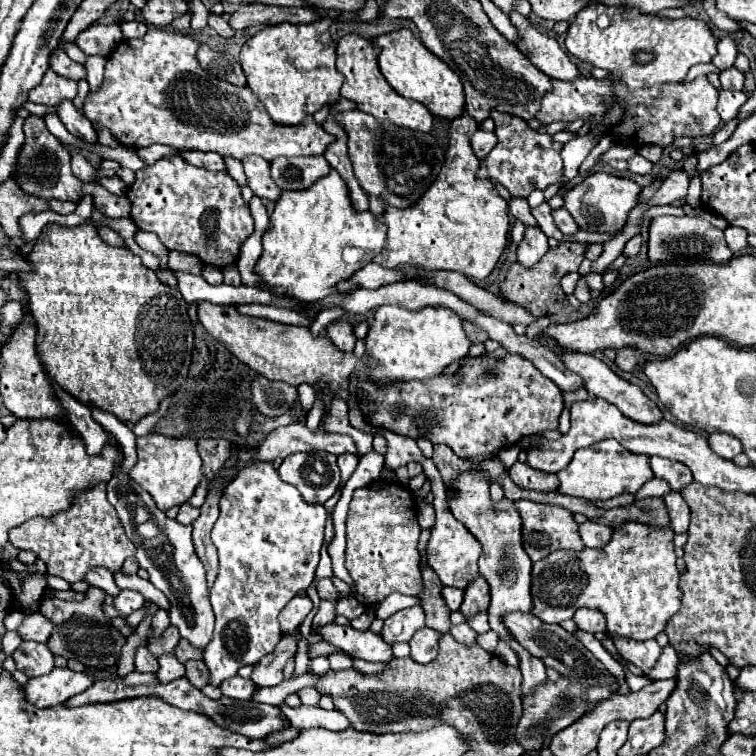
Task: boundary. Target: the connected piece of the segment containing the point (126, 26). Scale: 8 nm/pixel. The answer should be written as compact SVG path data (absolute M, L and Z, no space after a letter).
M130 20L130 22L122 22L120 24L120 28L122 28L122 34L124 34L124 38L140 38L140 36L144 36L146 34L146 24L144 22L140 22L140 20Z

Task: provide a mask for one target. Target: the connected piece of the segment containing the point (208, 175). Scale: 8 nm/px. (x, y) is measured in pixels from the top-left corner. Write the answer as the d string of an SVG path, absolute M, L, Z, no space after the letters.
M164 156L156 164L138 170L126 196L132 202L130 218L140 230L158 234L168 250L190 252L216 268L232 266L238 260L240 246L254 230L248 204L230 176L192 166L180 156Z

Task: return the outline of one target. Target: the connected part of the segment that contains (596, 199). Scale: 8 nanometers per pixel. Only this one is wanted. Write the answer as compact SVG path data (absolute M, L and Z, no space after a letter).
M594 172L564 194L564 208L572 214L572 218L582 230L618 232L626 224L628 212L634 208L640 190L642 188L630 178L620 178L606 172Z

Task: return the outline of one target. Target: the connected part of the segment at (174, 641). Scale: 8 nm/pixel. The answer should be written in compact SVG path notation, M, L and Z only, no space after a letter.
M170 626L160 640L152 640L148 650L152 652L154 658L160 658L162 654L174 654L174 648L178 646L180 642L180 634L178 634L178 628L176 626Z

